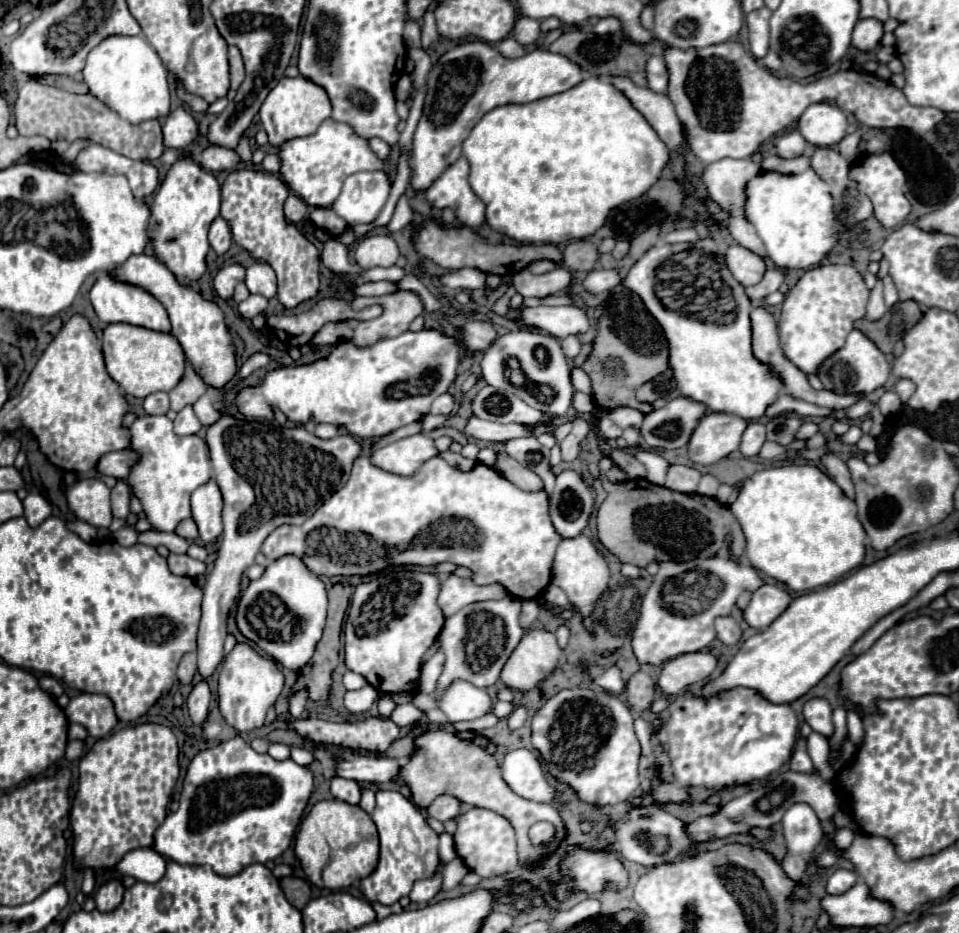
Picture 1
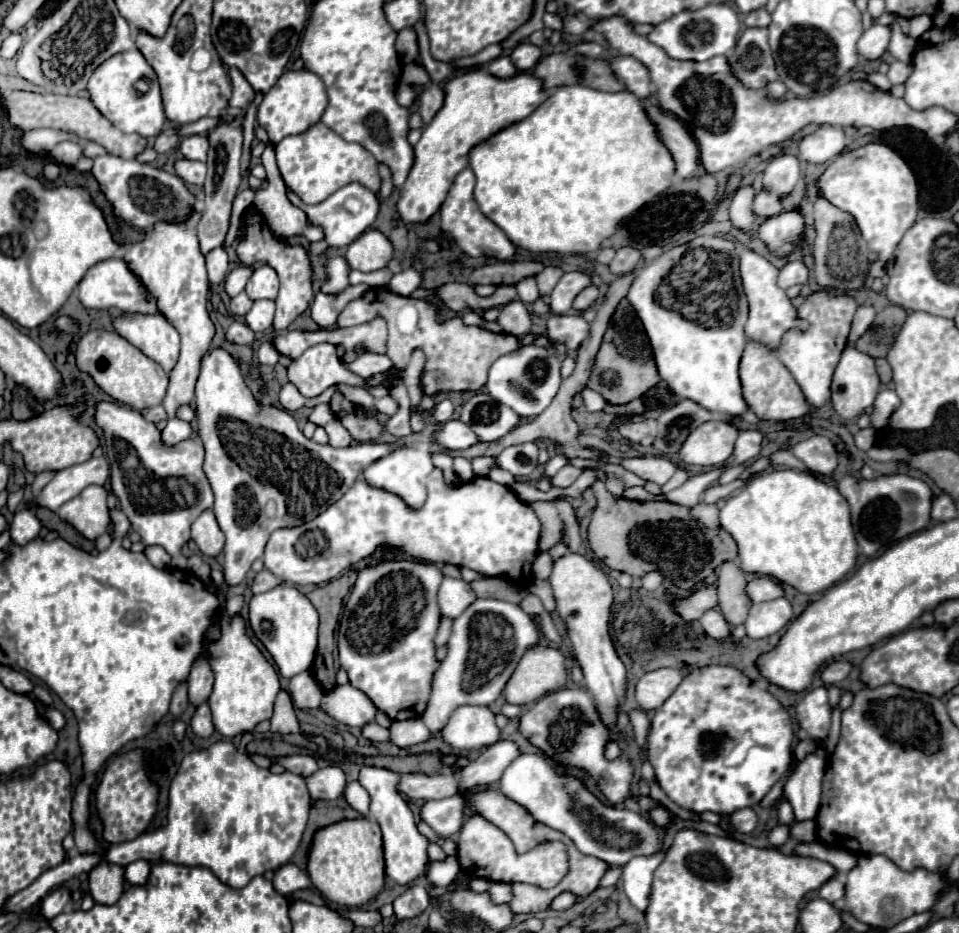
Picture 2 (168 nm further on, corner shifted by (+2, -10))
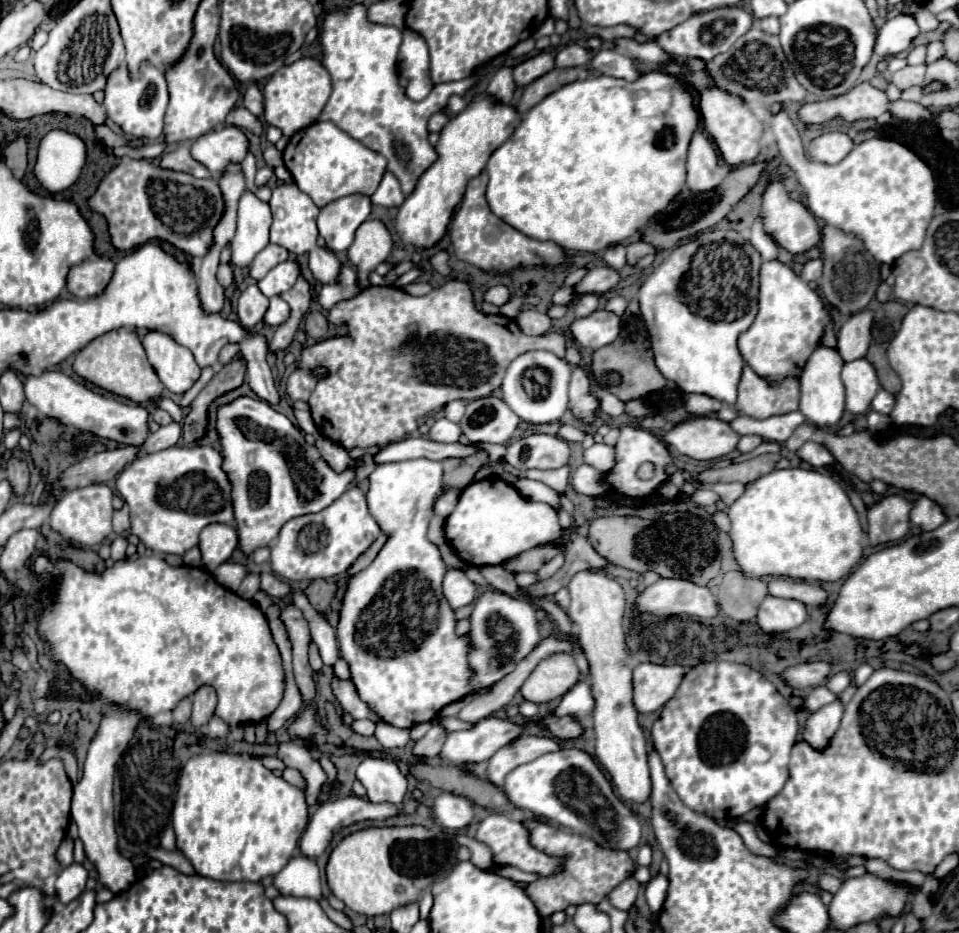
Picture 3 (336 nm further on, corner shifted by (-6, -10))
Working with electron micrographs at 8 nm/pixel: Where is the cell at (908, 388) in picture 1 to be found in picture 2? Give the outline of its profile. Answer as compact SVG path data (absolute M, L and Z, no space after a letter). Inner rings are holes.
M889 388L881 390L879 396L877 396L877 400L875 400L875 404L873 404L875 412L873 412L873 416L871 416L871 426L877 428L877 430L883 428L883 426L887 426L887 418L889 418L899 406L901 406L901 400L899 400L899 396L897 396L895 390L889 390Z

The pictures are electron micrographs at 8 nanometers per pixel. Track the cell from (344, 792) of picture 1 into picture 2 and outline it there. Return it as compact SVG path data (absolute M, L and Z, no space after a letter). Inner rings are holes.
M327 766L305 778L311 798L315 800L339 800L345 794L345 774L341 768Z

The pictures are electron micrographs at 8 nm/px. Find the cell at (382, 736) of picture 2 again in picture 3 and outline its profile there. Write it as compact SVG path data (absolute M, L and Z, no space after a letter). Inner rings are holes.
M353 720L351 730L357 732L357 734L361 734L361 736L373 736L375 724L371 720Z

